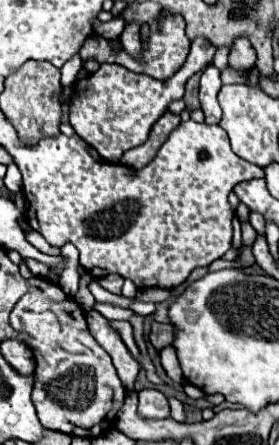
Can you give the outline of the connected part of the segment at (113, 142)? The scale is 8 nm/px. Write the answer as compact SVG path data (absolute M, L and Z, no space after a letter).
M202 37L194 39L184 67L166 81L156 81L144 73L134 73L116 63L102 63L96 73L76 81L76 97L70 103L70 125L106 161L118 163L124 151L146 141L152 125L162 113L168 111L168 105L176 99L182 99L188 77L212 63L214 53L216 47L212 43Z

